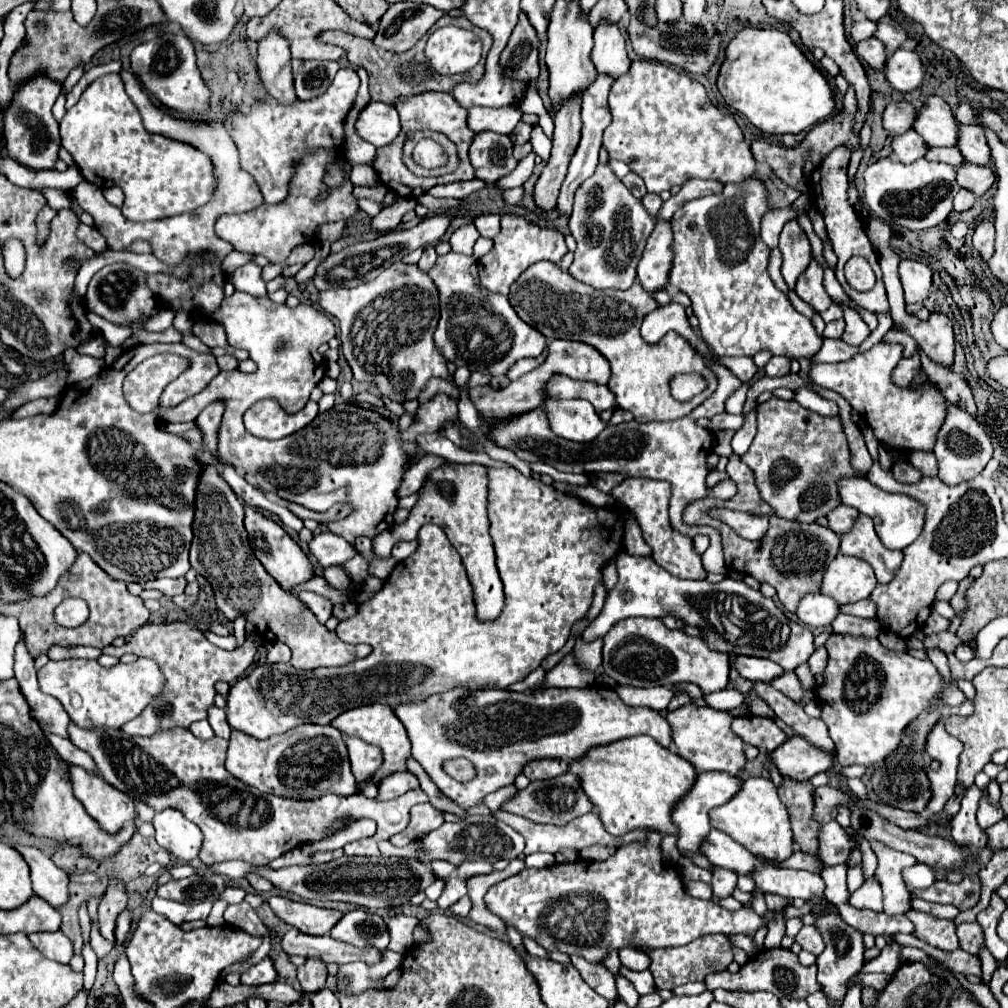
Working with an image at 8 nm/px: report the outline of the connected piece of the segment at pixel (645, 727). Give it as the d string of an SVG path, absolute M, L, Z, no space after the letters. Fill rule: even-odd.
M591 685L583 689L545 689L539 693L511 693L505 689L479 689L479 691L451 689L447 693L431 695L427 701L417 705L399 705L395 707L395 715L409 733L409 739L413 743L413 757L421 763L421 767L441 789L441 793L447 795L451 801L455 801L461 809L469 809L477 805L485 795L513 783L515 777L521 773L523 765L529 763L531 759L559 757L565 761L573 761L583 757L583 753L587 753L591 747L641 733L653 737L659 745L669 747L673 733L669 721L659 711L649 707L629 707L617 697L613 689L603 685ZM455 757L463 757L473 763L477 771L475 779L459 783L443 771L443 763Z

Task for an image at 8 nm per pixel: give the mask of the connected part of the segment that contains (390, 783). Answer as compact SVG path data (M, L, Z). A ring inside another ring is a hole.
M403 771L403 773L391 773L387 777L383 777L379 781L379 795L375 797L375 801L391 801L391 799L397 799L399 795L415 789L419 783L419 779L415 775L411 775L409 771Z

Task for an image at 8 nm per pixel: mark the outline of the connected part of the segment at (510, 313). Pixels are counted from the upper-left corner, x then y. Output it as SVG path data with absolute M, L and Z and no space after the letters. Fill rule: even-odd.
M453 251L438 256L431 279L439 291L441 319L435 331L435 345L441 355L455 365L467 365L471 371L491 375L491 387L501 389L509 383L509 369L523 357L539 357L547 345L547 339L533 327L523 323L507 297L491 291L481 291L477 277L477 261Z

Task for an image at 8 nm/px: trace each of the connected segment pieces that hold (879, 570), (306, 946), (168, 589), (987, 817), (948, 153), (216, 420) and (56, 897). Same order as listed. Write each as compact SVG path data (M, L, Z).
M863 513L859 515L859 519L855 519L855 527L851 527L847 535L841 535L839 551L843 555L853 555L867 561L875 569L879 583L889 583L903 561L901 551L883 547L873 529L873 521Z
M289 929L281 939L283 949L289 955L301 955L305 959L321 959L325 963L351 963L351 961L365 961L369 965L379 961L379 951L373 947L353 947L347 943L339 943L329 935L313 937L305 935L297 929Z
M179 577L179 579L155 579L155 581L147 581L143 587L145 589L159 589L167 597L175 597L177 593L183 593L185 585L187 585L187 579Z
M983 791L983 799L979 803L979 811L977 811L977 823L981 829L987 829L991 825L995 825L999 819L1003 819L1003 811L995 805L991 805L987 801L987 791Z
M929 147L925 159L929 159L929 161L943 161L943 163L949 163L953 167L961 165L961 161L963 161L963 157L961 157L957 147Z
M219 401L207 405L207 409L197 417L197 425L203 431L201 449L209 455L215 455L215 451L217 451L217 429L219 429L221 417L223 417L223 403L219 403Z
M15 845L15 849L23 855L23 859L31 867L31 881L33 881L33 891L51 903L55 909L65 905L69 901L69 889L67 889L67 873L61 871L49 855L35 847L21 847Z

